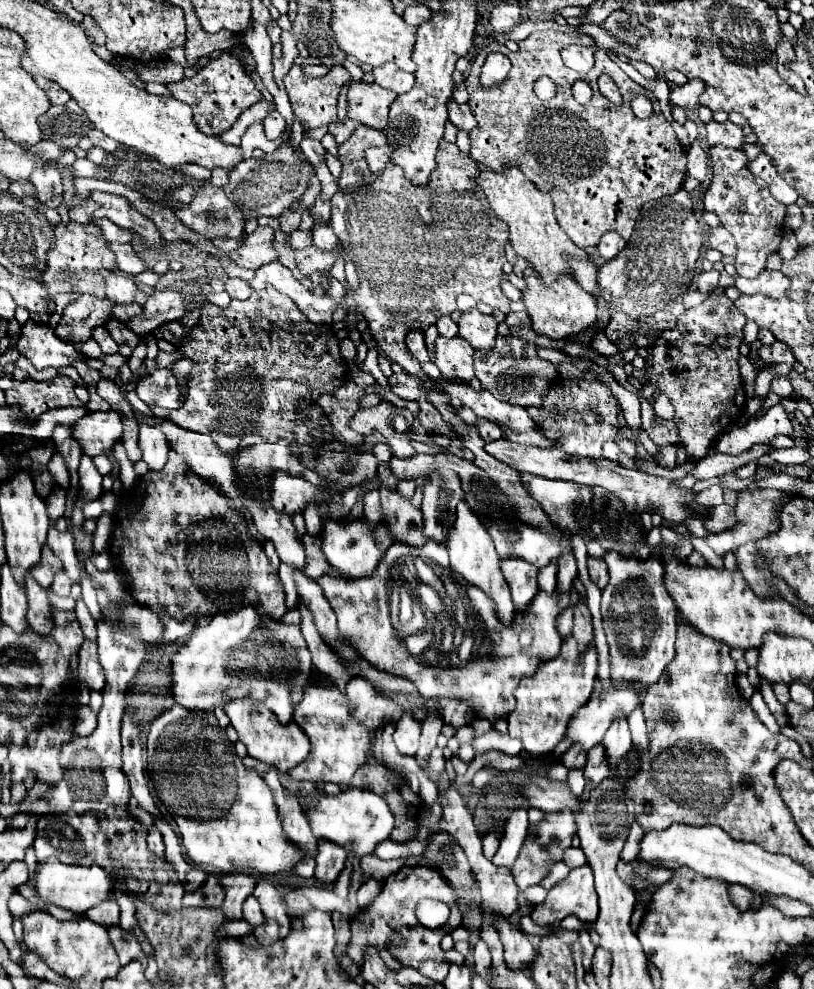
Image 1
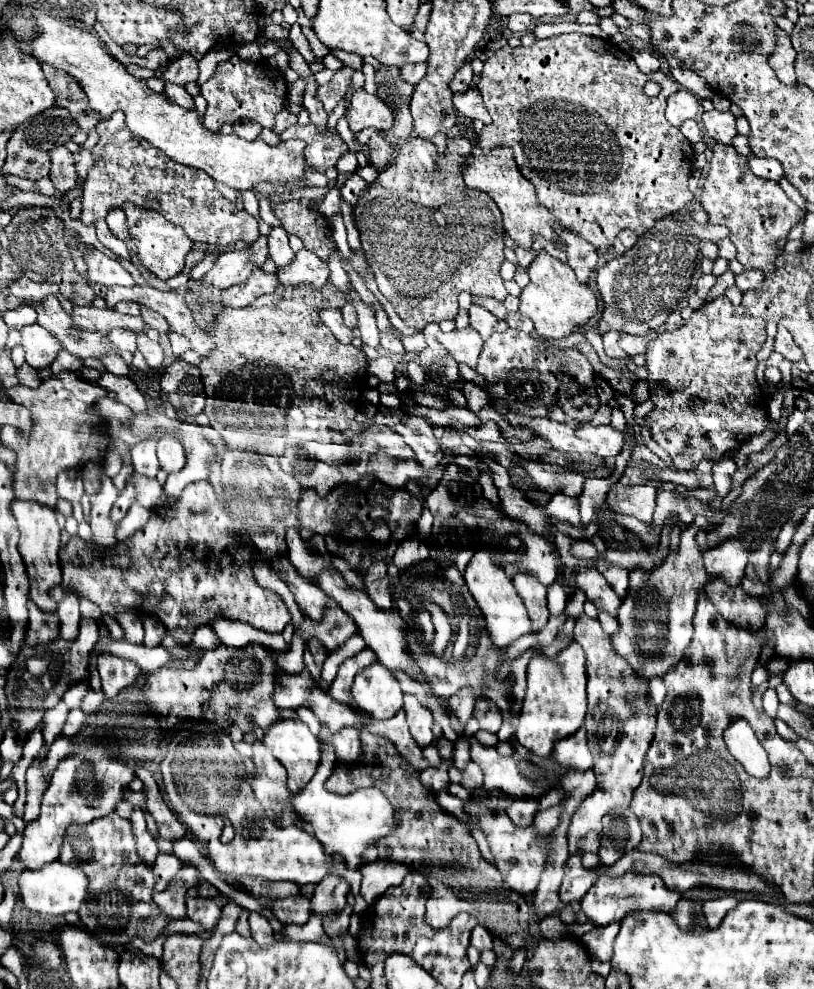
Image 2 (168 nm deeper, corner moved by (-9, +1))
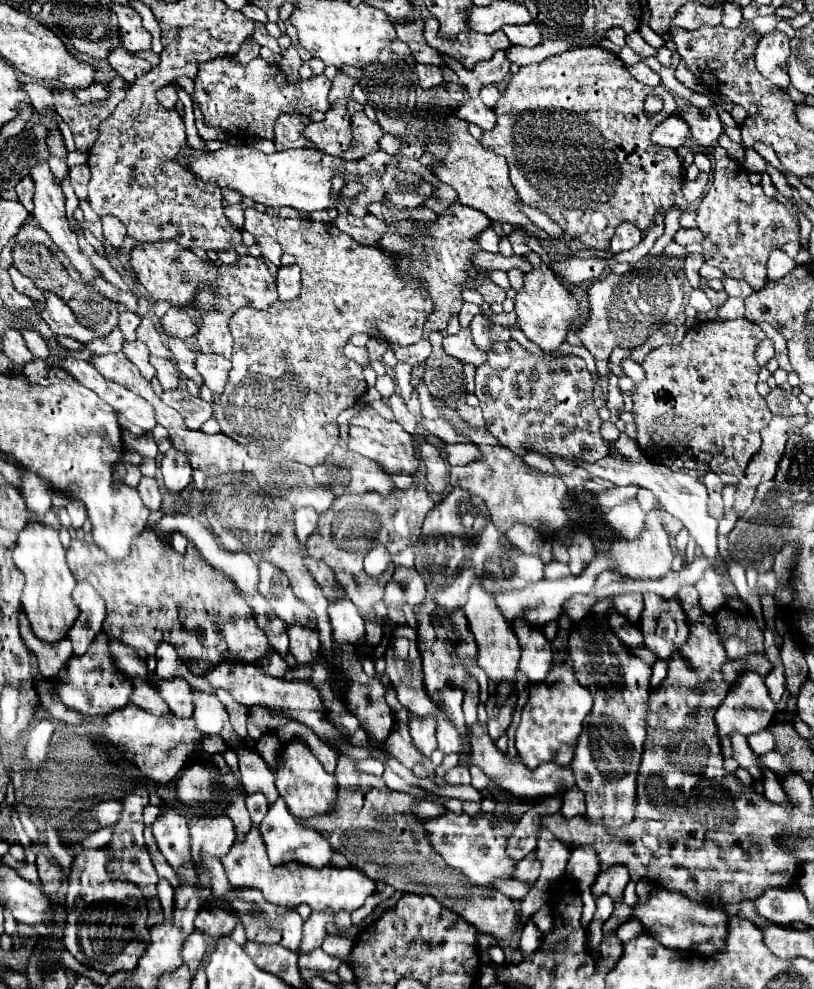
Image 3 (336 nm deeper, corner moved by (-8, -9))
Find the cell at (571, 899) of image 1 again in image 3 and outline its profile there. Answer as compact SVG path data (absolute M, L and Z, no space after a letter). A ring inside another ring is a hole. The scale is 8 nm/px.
M653 887L645 901L639 901L635 907L635 917L645 925L649 935L669 949L689 951L695 943L711 943L715 951L725 949L725 933L729 915L721 907L709 907L697 901L689 901L683 893L673 893L667 889Z

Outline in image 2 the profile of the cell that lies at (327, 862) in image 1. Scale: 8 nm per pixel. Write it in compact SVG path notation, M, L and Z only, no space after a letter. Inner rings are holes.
M326 875L312 895L312 911L332 917L346 905L350 885L340 875Z

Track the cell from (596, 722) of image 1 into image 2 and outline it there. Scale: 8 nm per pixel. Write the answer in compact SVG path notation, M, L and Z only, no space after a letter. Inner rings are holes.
M580 729L574 735L560 739L554 745L554 759L568 771L568 769L578 769L586 771L594 765L594 757L588 747L588 737L586 731Z

